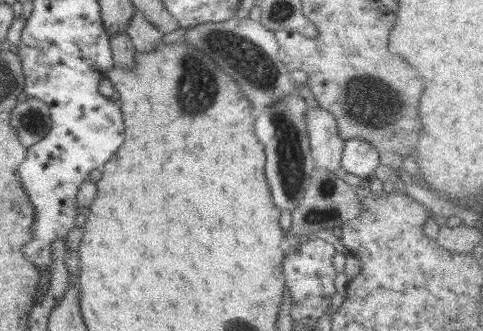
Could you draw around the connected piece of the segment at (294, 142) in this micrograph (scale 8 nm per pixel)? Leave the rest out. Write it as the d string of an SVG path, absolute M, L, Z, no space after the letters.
M298 88L294 94L287 94L275 105L267 107L255 121L257 137L261 137L261 143L265 145L267 183L269 183L273 203L280 211L287 209L292 212L298 206L309 184L311 172L316 169L313 157L311 157L309 133L306 133L305 115L307 110L308 106L300 96Z

